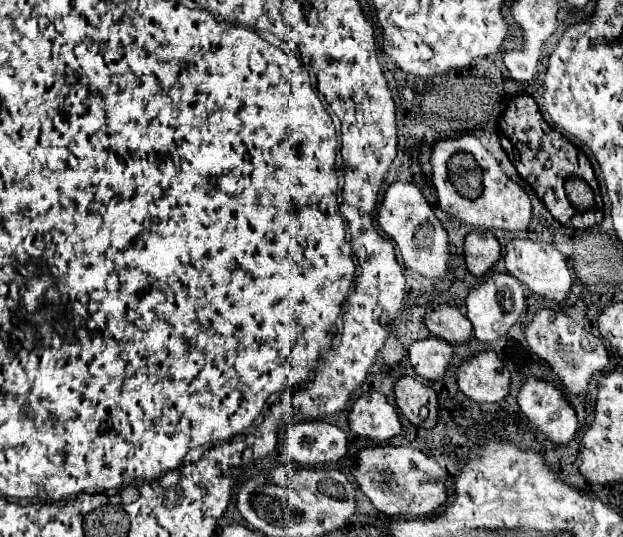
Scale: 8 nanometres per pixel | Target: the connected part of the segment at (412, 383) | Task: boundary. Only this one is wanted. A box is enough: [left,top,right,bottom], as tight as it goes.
[394,376,438,428]

